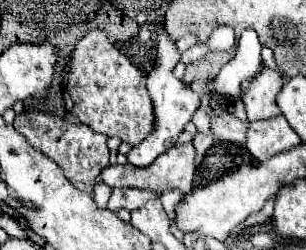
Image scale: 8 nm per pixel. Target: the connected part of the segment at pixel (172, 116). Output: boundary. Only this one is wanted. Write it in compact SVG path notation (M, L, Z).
M165 27L159 29L157 33L157 59L155 59L155 67L147 77L149 83L149 95L153 99L153 107L155 107L155 121L157 121L157 129L153 135L149 135L143 143L131 147L131 151L127 153L127 161L135 167L147 167L151 165L161 153L165 153L167 149L171 149L179 137L179 133L183 131L183 127L191 121L195 109L199 107L199 95L195 95L191 91L189 85L185 85L181 79L177 79L173 75L173 67L179 63L179 49L175 47L173 39L169 37L169 33L165 31Z

